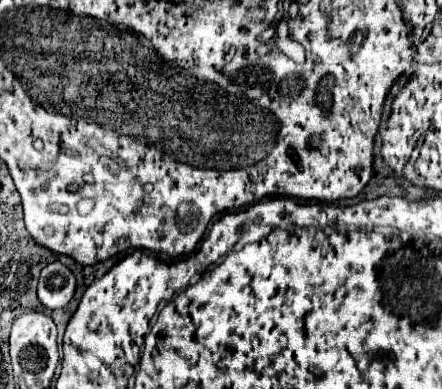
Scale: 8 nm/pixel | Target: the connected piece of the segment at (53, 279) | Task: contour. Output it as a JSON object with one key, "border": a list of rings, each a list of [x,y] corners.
{"border":[[[59,261],[49,263],[43,267],[39,277],[37,295],[41,305],[47,309],[61,309],[65,307],[75,293],[75,275]]]}

